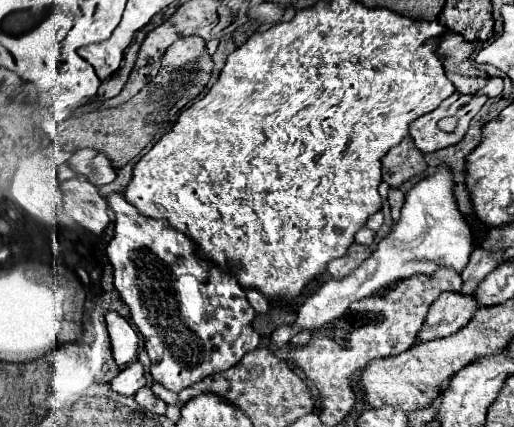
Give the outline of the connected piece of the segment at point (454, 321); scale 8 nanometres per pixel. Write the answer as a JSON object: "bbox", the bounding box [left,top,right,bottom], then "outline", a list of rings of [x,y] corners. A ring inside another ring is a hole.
{"bbox":[420,292,480,342],"outline":[[[460,292],[440,294],[440,298],[436,298],[428,314],[428,326],[424,328],[424,334],[420,334],[420,342],[444,338],[458,332],[472,320],[478,308],[480,304],[474,294]]]}

